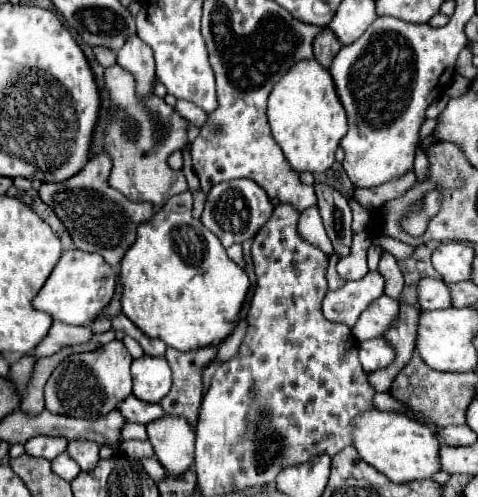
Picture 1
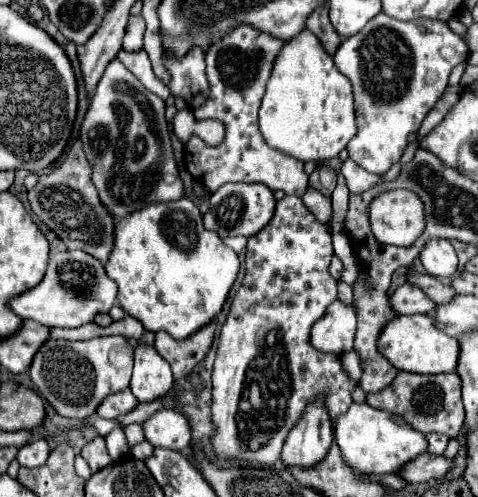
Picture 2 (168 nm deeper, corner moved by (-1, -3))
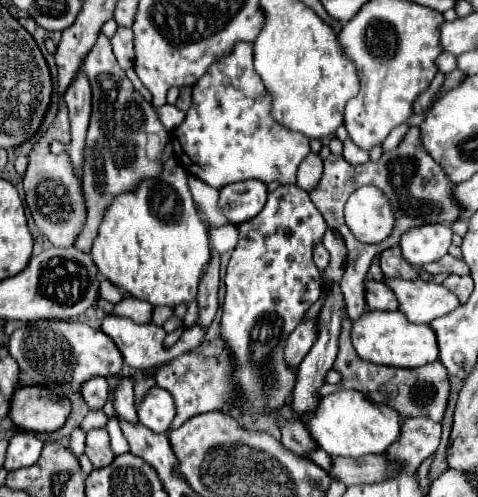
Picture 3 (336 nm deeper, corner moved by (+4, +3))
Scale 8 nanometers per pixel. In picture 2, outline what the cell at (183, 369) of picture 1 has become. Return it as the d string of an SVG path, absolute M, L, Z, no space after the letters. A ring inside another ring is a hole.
M215 321L207 323L203 331L195 331L191 339L171 339L165 331L159 331L155 335L155 349L161 353L163 359L171 365L173 375L187 375L191 369L203 359L213 343L215 333Z

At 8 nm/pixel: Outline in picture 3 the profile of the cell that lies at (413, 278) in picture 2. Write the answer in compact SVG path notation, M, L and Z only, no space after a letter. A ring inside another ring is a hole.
M388 249L382 253L382 271L386 277L400 277L400 279L408 279L408 281L416 281L420 279L420 273L414 265L410 265L406 259L396 259L400 255L398 249Z

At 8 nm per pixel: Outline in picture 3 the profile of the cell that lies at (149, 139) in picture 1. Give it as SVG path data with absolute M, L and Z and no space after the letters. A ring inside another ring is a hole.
M106 35L98 37L90 53L86 55L82 69L88 73L92 85L92 117L88 125L82 167L82 187L88 209L88 221L86 229L82 231L82 237L74 243L74 247L88 253L110 203L118 195L134 191L144 179L156 179L158 175L162 175L162 161L154 161L148 157L146 143L150 135L156 135L160 139L160 145L164 147L168 141L168 131L160 123L154 107L148 101L144 101L144 97L134 89L126 73L120 69L112 53L110 39Z

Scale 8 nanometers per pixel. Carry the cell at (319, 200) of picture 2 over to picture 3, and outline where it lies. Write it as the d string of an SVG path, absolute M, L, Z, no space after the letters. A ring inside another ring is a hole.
M310 153L302 161L302 165L298 167L298 183L296 185L300 189L304 189L306 193L310 193L310 191L314 191L318 187L320 177L322 177L322 159L320 159L320 155Z

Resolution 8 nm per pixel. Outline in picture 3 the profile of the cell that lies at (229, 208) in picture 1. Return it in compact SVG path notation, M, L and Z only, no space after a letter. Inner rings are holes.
M256 179L228 183L220 189L218 209L232 225L240 225L262 211L266 205L266 195L266 185Z

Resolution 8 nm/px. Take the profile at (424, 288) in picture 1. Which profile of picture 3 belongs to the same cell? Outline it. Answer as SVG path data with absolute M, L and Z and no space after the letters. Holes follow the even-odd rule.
M366 281L366 303L372 311L396 311L400 307L394 291L386 283Z

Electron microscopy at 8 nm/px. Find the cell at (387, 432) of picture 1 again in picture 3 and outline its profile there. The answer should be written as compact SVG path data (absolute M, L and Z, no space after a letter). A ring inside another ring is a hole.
M340 389L322 397L316 413L304 417L304 425L318 445L334 457L362 457L370 453L386 453L388 447L400 437L400 417L388 405L378 405L366 399L360 391Z

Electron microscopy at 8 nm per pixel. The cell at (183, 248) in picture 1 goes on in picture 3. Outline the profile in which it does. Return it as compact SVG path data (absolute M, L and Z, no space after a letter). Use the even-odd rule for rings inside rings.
M170 157L164 163L164 173L158 179L146 179L134 193L118 195L106 211L104 221L98 229L98 237L94 239L90 251L104 279L108 279L132 297L148 301L152 307L166 305L176 309L178 305L190 305L198 297L200 279L204 275L206 265L210 263L208 227L202 223L200 215L194 209L186 179L186 169L182 169L182 165L178 165L178 161Z

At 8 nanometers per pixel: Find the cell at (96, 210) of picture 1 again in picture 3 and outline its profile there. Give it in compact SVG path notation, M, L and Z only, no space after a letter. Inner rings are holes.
M64 105L60 109L56 121L36 141L36 145L28 157L30 161L28 161L28 169L24 175L24 193L26 193L26 205L28 205L36 225L52 241L52 245L54 247L72 247L84 229L86 205L84 205L82 185L74 173L70 155L68 153L62 153L62 155L50 153L52 141L60 141L64 145L70 143L70 121L68 121L68 109Z

